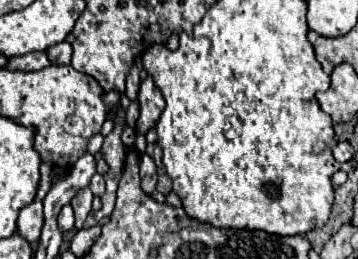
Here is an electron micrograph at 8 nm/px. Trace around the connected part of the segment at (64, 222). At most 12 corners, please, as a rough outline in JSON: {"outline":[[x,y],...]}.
{"outline":[[70,205],[58,213],[58,229],[74,229],[74,211]]}

